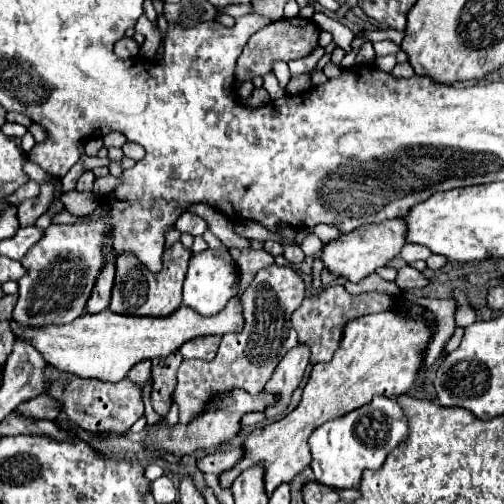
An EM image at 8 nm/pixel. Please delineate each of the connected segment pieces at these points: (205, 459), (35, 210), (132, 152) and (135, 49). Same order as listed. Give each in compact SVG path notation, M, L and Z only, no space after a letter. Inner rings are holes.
M227 449L227 451L215 451L209 455L203 455L197 459L197 469L203 473L215 473L221 475L223 471L233 469L239 459L243 457L243 449Z
M49 183L41 185L41 193L39 193L37 199L27 199L19 205L19 209L17 209L19 225L21 227L33 225L49 209L51 199L53 199L53 185L49 185Z
M127 141L127 143L123 145L123 153L125 153L125 157L131 157L131 159L139 161L139 159L145 155L145 149L143 149L141 145L137 145L137 143Z
M121 37L117 43L115 43L115 53L117 57L121 59L129 59L129 57L137 57L139 55L139 45L133 37Z

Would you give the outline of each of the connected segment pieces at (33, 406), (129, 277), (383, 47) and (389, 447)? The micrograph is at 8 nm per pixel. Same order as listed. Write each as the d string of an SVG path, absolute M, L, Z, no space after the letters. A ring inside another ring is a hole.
M45 393L45 395L39 395L27 403L21 403L17 407L19 413L23 415L31 415L31 417L37 417L37 419L55 419L57 413L59 413L59 401Z
M175 243L171 249L165 249L163 253L163 269L161 273L151 273L143 265L137 263L137 259L129 259L129 255L117 257L117 275L115 275L115 287L109 309L113 313L121 315L137 315L137 317L167 317L173 311L179 309L183 297L183 279L187 273L191 251L187 251L181 243Z
M377 41L377 43L373 43L373 49L375 49L376 56L396 54L399 51L399 47L393 41Z
M375 395L369 405L359 407L359 411L351 411L345 417L323 423L313 431L309 445L313 453L311 469L315 479L327 487L337 489L353 489L361 481L361 473L365 469L379 469L387 455L407 439L409 421L405 411L395 399Z

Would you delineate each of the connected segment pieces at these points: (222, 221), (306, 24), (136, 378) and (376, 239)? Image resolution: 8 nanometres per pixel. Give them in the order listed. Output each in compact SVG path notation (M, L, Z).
M195 205L193 209L195 215L203 217L207 221L207 229L225 245L225 247L249 247L249 241L245 237L239 237L233 231L233 225L227 217L221 217L221 213L217 213L213 207L209 205Z
M295 17L295 25L291 23L291 19L281 19L281 21L275 21L275 23L269 23L267 27L253 33L251 39L247 41L247 45L243 47L243 53L237 59L235 77L239 81L247 81L247 79L253 79L257 75L263 77L271 71L271 67L277 59L283 59L283 61L301 59L317 47L317 37L319 37L319 27L311 19Z
M145 359L143 363L137 363L135 367L131 367L131 371L127 373L127 379L133 379L133 383L143 389L153 379L151 377L151 361Z
M391 219L391 221L383 221L379 225L363 225L363 227L347 233L347 235L339 235L337 239L329 241L323 247L321 261L331 273L341 275L341 277L357 283L363 277L371 275L375 269L385 267L395 255L399 255L403 245L405 245L403 221L401 219Z

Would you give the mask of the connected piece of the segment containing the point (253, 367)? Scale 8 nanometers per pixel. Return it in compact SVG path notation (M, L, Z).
M273 263L261 269L247 291L239 295L245 319L243 331L223 335L217 357L211 363L199 359L185 359L181 363L177 371L177 385L171 395L173 403L179 407L179 423L191 423L191 419L201 415L219 393L243 389L251 395L257 395L263 391L283 355L297 345L297 333L291 325L291 315L303 299L305 285L291 267Z

